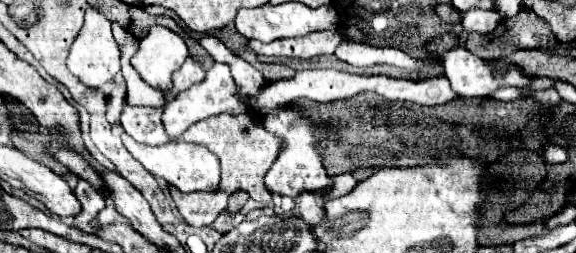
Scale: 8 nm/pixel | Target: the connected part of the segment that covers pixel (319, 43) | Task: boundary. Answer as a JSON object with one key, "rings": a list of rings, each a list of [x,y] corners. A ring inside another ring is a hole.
{"rings":[[[336,30],[317,31],[301,37],[275,39],[271,43],[261,43],[261,41],[249,39],[247,41],[247,49],[257,51],[259,55],[311,59],[311,57],[317,57],[317,55],[335,53],[341,42],[341,36],[334,31]]]}

